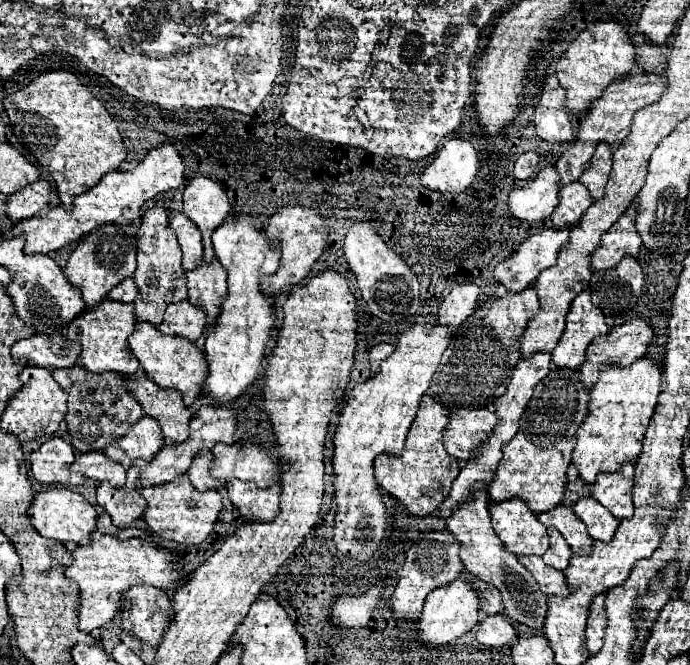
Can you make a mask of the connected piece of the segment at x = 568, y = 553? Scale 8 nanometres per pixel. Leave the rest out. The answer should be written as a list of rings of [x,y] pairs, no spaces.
[[[547,528],[547,532],[549,532],[551,546],[543,554],[543,560],[545,560],[545,564],[549,564],[557,570],[565,570],[567,564],[569,564],[569,558],[573,556],[573,550],[569,548],[569,544],[561,536],[561,532],[557,532],[557,528]]]

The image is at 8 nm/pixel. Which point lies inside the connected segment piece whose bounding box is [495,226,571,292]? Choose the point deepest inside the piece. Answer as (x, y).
(539, 251)

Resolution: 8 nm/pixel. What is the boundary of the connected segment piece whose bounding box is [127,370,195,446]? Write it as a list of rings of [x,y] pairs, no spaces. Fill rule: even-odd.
[[[143,370],[135,372],[127,380],[129,390],[137,396],[139,404],[143,404],[143,412],[159,420],[165,444],[167,446],[181,444],[189,434],[189,422],[195,414],[193,410],[185,408],[181,392],[159,388]]]

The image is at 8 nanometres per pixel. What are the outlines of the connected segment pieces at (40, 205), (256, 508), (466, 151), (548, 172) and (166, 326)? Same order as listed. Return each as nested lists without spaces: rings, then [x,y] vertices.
[[[37,180],[21,188],[19,192],[11,194],[7,200],[5,212],[9,218],[15,218],[15,220],[31,218],[49,204],[49,196],[51,196],[51,184],[47,180]]]
[[[231,480],[227,484],[229,498],[237,512],[247,520],[261,520],[271,522],[277,518],[279,510],[279,496],[281,484],[271,484],[269,488],[259,488],[253,482]]]
[[[449,140],[421,174],[421,184],[437,192],[463,192],[479,170],[479,152],[467,140]]]
[[[553,166],[543,168],[523,186],[513,186],[509,192],[509,212],[517,220],[539,222],[551,216],[559,198],[559,180]]]
[[[179,300],[167,306],[165,318],[157,328],[163,334],[179,334],[189,338],[191,342],[197,342],[203,336],[205,324],[207,324],[205,310],[191,304],[189,300]]]

